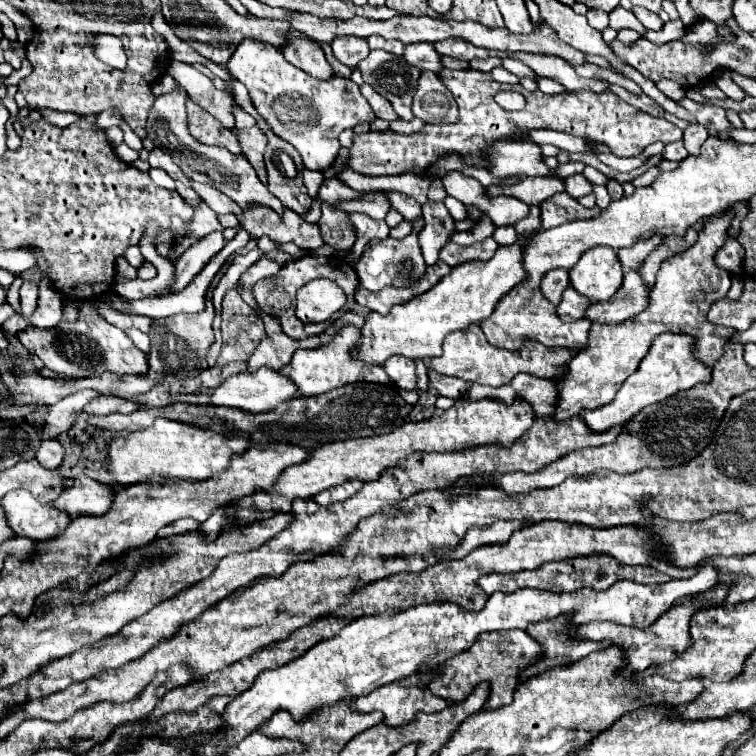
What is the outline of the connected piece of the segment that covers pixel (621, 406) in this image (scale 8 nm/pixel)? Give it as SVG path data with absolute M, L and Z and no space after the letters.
M662 334L658 336L658 340L654 340L650 352L646 354L646 358L642 360L642 364L638 366L638 370L626 380L626 384L622 384L622 388L618 390L616 398L596 410L582 410L580 418L584 420L584 424L590 428L590 432L606 432L612 426L620 426L626 420L630 420L632 416L636 416L642 408L656 404L676 392L688 390L692 386L696 386L698 382L706 382L710 380L710 372L704 364L700 364L698 360L692 358L690 348L694 346L694 338L686 336L686 334Z

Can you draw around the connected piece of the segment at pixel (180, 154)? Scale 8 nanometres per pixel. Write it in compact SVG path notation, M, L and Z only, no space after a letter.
M176 88L168 94L162 94L156 98L154 106L150 108L150 116L148 116L148 138L156 144L156 148L164 150L168 156L172 156L172 160L184 170L184 174L188 178L192 178L194 182L202 182L208 184L220 192L224 192L226 196L230 196L240 208L248 208L252 204L262 204L272 208L274 212L282 214L284 206L282 202L266 188L266 184L260 182L260 178L256 176L254 168L250 166L250 162L242 156L234 156L230 152L226 152L226 148L218 148L218 146L206 146L206 144L198 144L188 132L186 132L186 100L188 94L182 88Z

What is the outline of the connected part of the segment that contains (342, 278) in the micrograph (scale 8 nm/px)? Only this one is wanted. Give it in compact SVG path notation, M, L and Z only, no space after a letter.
M304 256L304 258L298 258L298 260L292 260L292 262L284 264L276 276L270 276L270 278L264 278L264 280L256 282L256 286L254 286L254 298L256 298L258 306L260 306L264 312L268 312L268 314L272 314L272 316L278 318L278 322L280 322L284 334L288 334L290 338L296 338L296 340L304 340L304 338L308 338L308 336L320 334L320 332L322 332L322 326L326 326L326 324L304 324L304 322L300 322L300 320L296 318L296 314L294 314L296 292L298 292L298 288L302 288L302 286L308 284L310 280L316 280L316 278L322 278L322 276L334 280L338 286L344 288L344 292L346 292L346 296L348 296L348 306L346 306L346 308L348 308L350 312L356 312L356 314L360 314L360 316L368 316L368 314L370 314L368 308L362 308L362 306L354 300L354 292L356 292L356 288L358 288L358 276L356 276L354 268L352 268L350 264L346 266L344 262L334 262L334 260L330 260L330 256L328 256L328 258L326 258L326 256Z

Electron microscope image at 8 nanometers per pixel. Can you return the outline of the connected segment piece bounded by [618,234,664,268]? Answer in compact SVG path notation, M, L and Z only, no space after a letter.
M652 236L650 240L644 240L644 242L638 242L634 246L628 246L628 248L620 248L618 250L618 258L622 262L622 266L630 266L630 268L638 268L644 264L644 260L650 256L650 252L662 242L664 236Z

